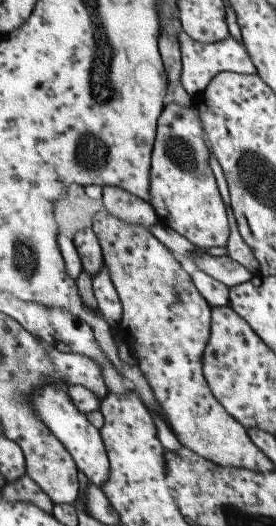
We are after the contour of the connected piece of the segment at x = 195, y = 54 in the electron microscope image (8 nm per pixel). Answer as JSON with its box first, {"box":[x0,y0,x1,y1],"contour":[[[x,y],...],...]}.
{"box":[178,29,258,99],"contour":[[[184,29],[180,30],[178,38],[180,38],[183,58],[182,86],[193,98],[199,99],[214,77],[221,72],[228,71],[252,76],[254,72],[258,72],[244,41],[240,42],[236,38],[227,37],[215,42],[201,42],[191,37]]]}

